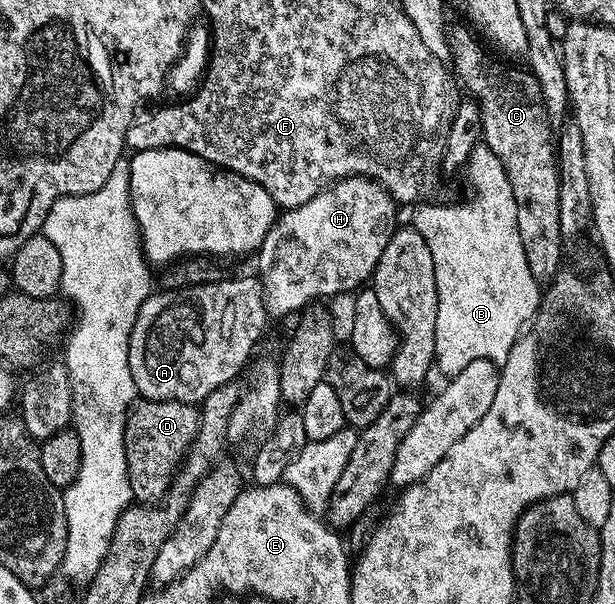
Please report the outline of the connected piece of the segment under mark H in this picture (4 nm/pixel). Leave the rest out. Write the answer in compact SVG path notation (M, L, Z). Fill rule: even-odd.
M356 175L336 182L297 209L283 211L256 253L269 317L295 315L326 296L363 287L398 228L396 210L392 195L379 183Z

